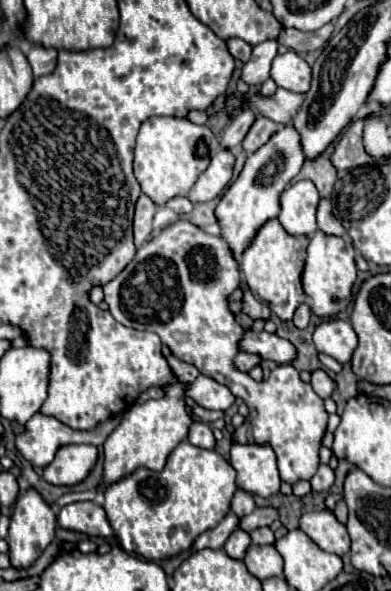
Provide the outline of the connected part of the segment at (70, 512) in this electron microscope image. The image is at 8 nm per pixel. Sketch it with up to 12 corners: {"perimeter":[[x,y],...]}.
{"perimeter":[[93,501],[65,505],[63,529],[89,537],[111,537],[103,507]]}

